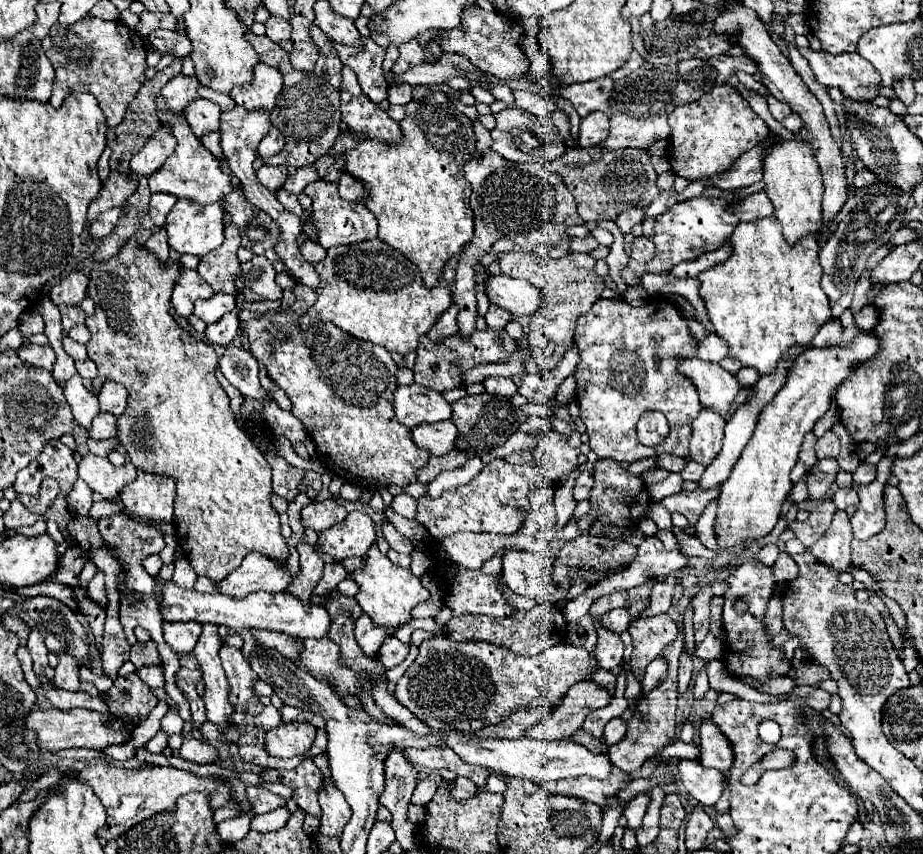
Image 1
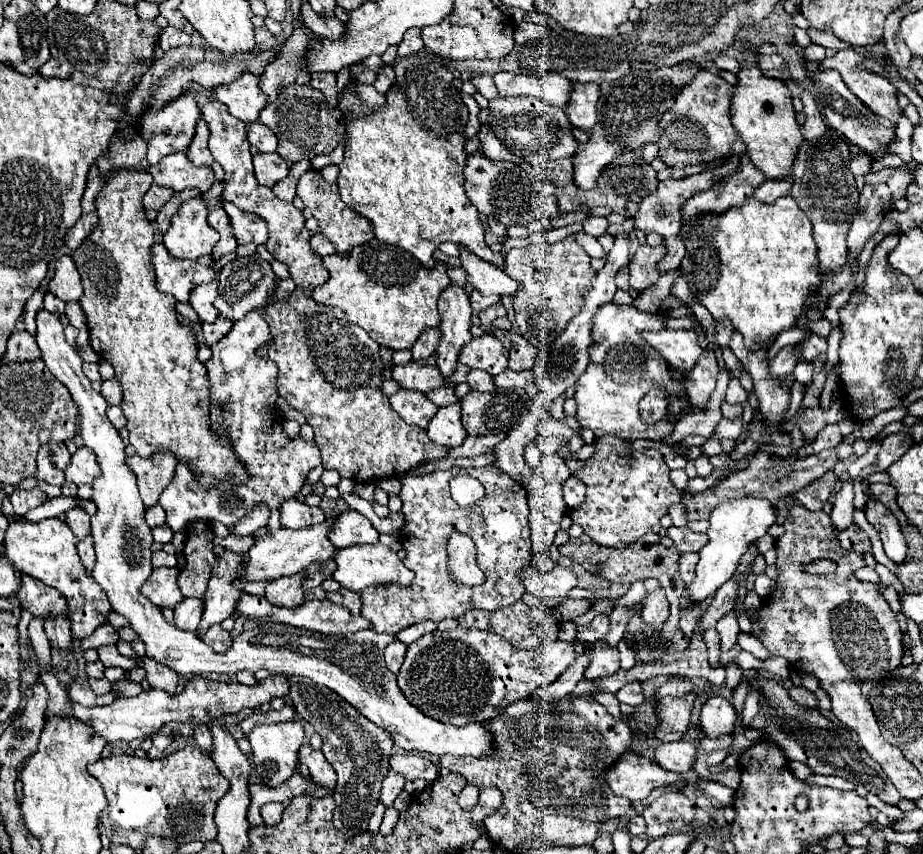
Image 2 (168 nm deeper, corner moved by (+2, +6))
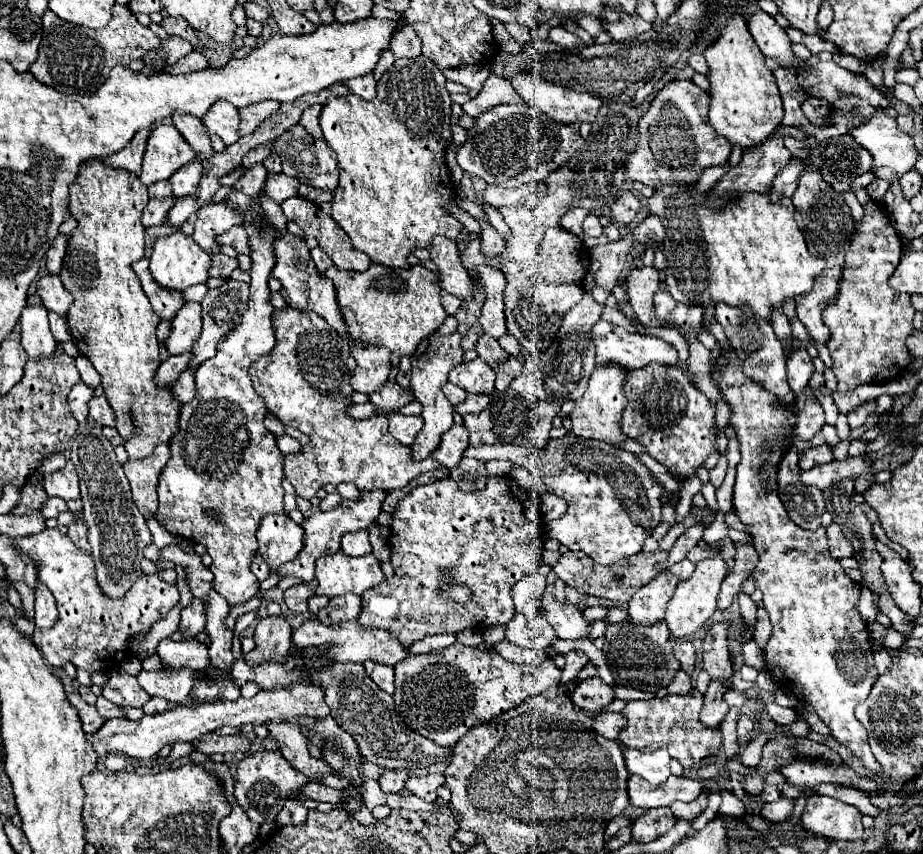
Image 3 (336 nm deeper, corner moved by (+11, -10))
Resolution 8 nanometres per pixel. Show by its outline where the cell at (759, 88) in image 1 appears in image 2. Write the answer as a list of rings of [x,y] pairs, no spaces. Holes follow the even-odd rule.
[[[719,54],[719,56],[713,58],[713,62],[715,62],[717,68],[721,68],[721,70],[727,70],[727,72],[733,72],[733,74],[739,72],[739,62],[737,62],[735,58],[731,58],[731,56]]]

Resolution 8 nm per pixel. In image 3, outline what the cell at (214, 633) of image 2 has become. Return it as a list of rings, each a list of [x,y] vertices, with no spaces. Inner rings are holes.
[[[196,638],[190,640],[162,640],[158,644],[158,654],[162,664],[172,666],[172,668],[208,668],[210,666],[210,656],[208,656],[208,646]]]

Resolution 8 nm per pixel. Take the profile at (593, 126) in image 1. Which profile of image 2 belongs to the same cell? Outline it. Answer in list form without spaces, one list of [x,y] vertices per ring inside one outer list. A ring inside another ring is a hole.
[[[573,82],[573,90],[565,112],[575,128],[581,128],[587,134],[591,134],[597,122],[597,100],[599,100],[599,84]]]

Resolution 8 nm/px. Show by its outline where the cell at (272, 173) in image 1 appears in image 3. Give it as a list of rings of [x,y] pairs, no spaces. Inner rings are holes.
[[[256,164],[254,168],[246,170],[246,174],[234,184],[234,188],[250,198],[258,198],[262,194],[266,178],[268,178],[268,170],[264,168],[264,164]]]

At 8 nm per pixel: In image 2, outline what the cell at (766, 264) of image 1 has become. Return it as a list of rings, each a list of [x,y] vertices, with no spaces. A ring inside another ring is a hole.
[[[783,196],[775,204],[763,204],[751,198],[743,206],[729,208],[715,218],[703,214],[699,216],[699,222],[687,230],[685,248],[687,254],[681,272],[687,276],[689,290],[715,320],[727,316],[733,322],[733,328],[743,334],[747,348],[757,348],[755,338],[763,344],[771,344],[783,330],[793,328],[803,310],[803,302],[809,298],[811,286],[819,282],[819,262],[811,222],[793,196]]]

